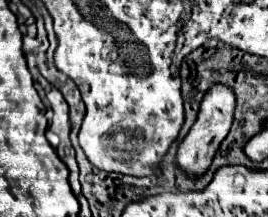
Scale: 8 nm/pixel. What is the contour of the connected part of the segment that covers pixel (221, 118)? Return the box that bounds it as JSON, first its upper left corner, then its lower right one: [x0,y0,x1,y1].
[177,85,237,177]

